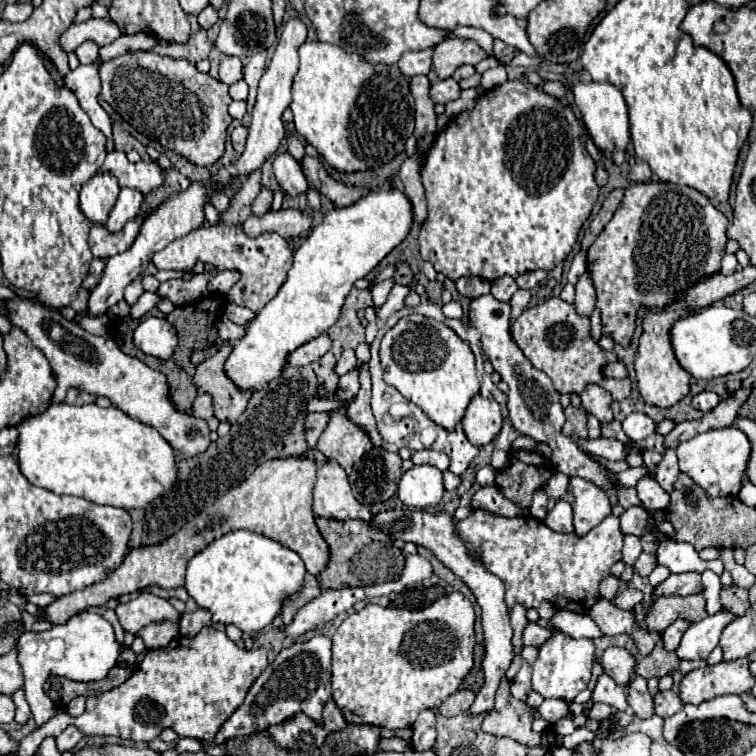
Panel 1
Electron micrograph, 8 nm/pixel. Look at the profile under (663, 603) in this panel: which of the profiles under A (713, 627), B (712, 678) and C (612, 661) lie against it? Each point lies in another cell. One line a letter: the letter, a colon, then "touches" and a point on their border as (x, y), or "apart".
A: touches (700, 620)
B: apart
C: apart

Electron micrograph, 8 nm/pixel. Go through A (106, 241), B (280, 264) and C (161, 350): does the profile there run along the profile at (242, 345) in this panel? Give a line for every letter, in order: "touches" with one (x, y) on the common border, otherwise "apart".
A: apart
B: touches (282, 284)
C: apart

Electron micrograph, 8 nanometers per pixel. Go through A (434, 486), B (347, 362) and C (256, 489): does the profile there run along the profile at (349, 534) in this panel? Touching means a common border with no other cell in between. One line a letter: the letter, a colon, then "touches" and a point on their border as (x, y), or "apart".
A: apart
B: apart
C: touches (326, 543)

